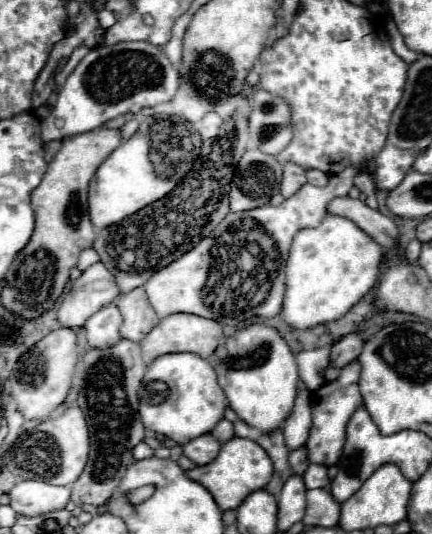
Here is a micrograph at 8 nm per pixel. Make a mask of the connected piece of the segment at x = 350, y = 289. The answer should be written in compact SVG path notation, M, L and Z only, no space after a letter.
M328 214L318 228L300 230L294 236L286 262L284 320L294 328L304 330L342 318L376 286L382 262L384 248L348 218Z

